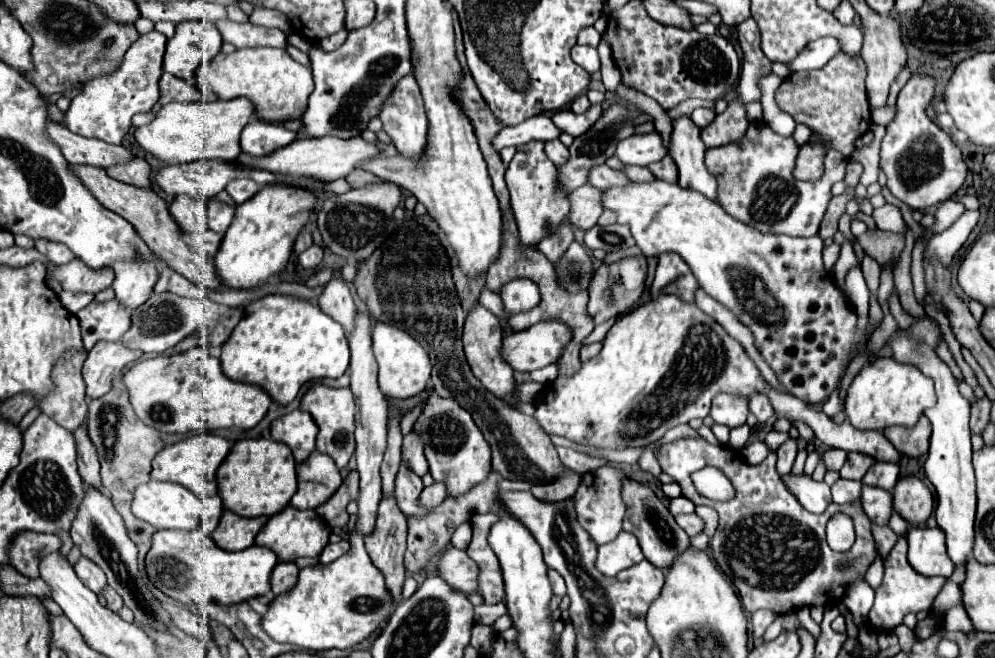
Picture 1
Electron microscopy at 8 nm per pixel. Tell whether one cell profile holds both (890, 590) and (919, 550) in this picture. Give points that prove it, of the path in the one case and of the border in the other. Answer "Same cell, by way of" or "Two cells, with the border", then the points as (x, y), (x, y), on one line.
Two cells, with the border (906, 538), (908, 543), (908, 562), (916, 572), (919, 572), (922, 576), (943, 576), (949, 579)

